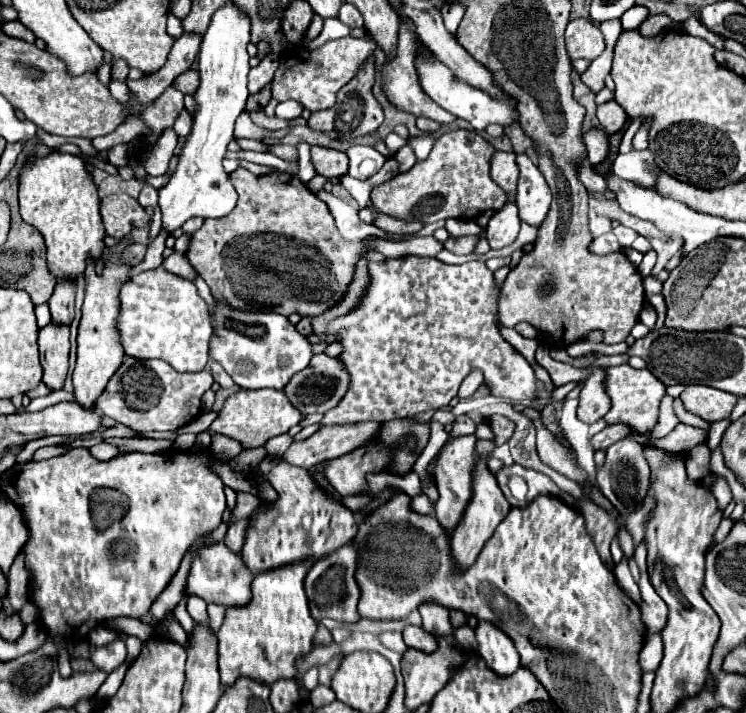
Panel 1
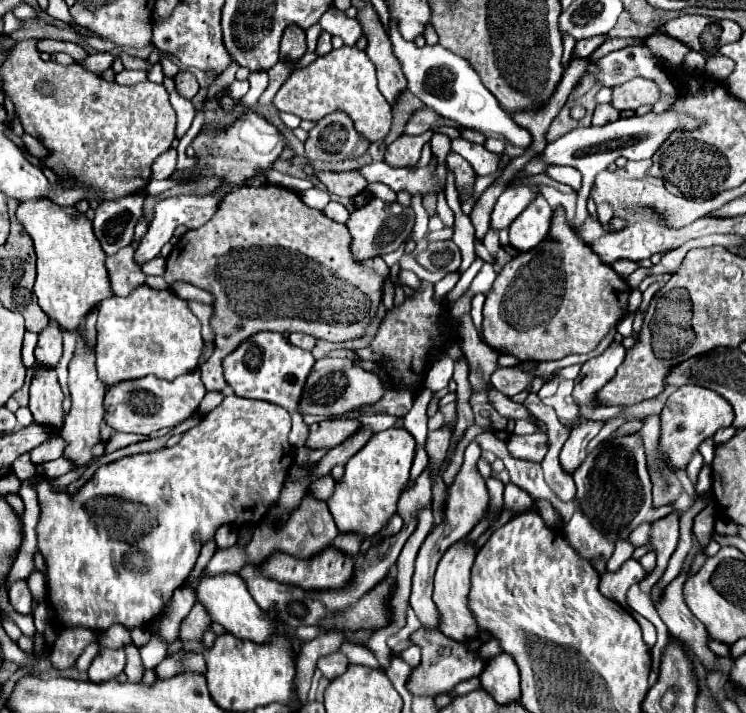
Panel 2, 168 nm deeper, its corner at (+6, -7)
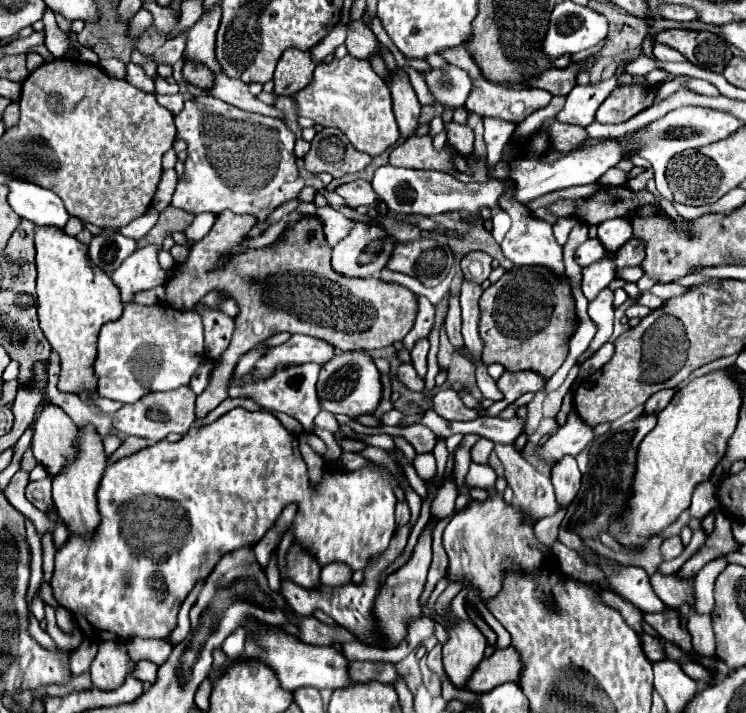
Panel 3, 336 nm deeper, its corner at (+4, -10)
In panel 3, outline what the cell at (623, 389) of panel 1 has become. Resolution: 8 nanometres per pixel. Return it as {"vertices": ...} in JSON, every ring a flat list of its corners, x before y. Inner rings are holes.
{"vertices":[[600,290,598,296,588,302,588,316,592,322,598,326,598,332,592,340,594,346,604,344,612,336,612,320,614,320,614,310,612,310,612,292,610,290]]}

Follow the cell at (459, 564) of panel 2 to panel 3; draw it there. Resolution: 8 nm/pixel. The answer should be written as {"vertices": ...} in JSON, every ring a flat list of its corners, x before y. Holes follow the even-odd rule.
{"vertices":[[452,622,448,628,448,642,442,646,442,666,448,680,458,688,466,688,470,672,478,668,484,658,486,638,474,622]]}

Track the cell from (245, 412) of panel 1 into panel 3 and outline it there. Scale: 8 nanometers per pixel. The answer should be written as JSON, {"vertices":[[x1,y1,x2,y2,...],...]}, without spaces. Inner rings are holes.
{"vertices":[[234,408,208,426,192,426,176,444,168,440,156,442,104,470,98,488,98,510,102,514,102,522,94,538,82,540,70,536,64,548,56,552,56,570,52,578,54,598,60,606,72,612,86,638,98,642,128,640,132,636,166,638,176,628,178,610,196,582,204,580,226,552,254,546,274,526,276,518,288,504,298,504,296,522,292,524,292,544,298,544,314,556,320,566,344,562,352,572,364,570,374,558,384,554,390,538,394,536,396,498,392,486,396,486,396,480,382,466,378,466,378,470,366,466,352,472,324,468,322,480,312,486,306,462,298,450,298,438,286,432,286,428,270,412],[146,548,158,548,158,552,164,552,164,558,160,554,160,562,154,562,156,552,146,552]]}

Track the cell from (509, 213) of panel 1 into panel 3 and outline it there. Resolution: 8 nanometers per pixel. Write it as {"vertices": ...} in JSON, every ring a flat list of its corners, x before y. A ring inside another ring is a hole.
{"vertices":[[630,134,616,138,616,140,606,140,600,144,594,144,594,148,584,148,582,152,570,152,566,156,562,156,562,160,556,160,554,164,546,164,538,158,518,158,512,162,510,166,510,178,516,182,516,200,526,204,538,196,544,196,548,192,554,190,562,190,562,188,570,188,570,186,580,186,580,184,592,184,598,182,598,178,610,170,612,166,616,166,618,162,634,156,640,150,640,144,632,140]]}

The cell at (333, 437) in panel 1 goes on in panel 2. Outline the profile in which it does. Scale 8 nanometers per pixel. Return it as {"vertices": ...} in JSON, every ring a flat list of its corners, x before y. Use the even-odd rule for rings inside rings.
{"vertices":[[326,419,320,423,310,425,310,435,306,445,310,449,334,449,336,445,342,445,346,439,356,435,362,429,362,425,356,419]]}

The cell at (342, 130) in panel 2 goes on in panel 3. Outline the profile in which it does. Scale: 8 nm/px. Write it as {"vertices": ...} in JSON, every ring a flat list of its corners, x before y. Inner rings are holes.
{"vertices":[[324,128,312,140,312,148,304,158,304,166,312,174,328,172,334,178,362,172,370,164,370,156,352,148,350,140,338,128]]}

